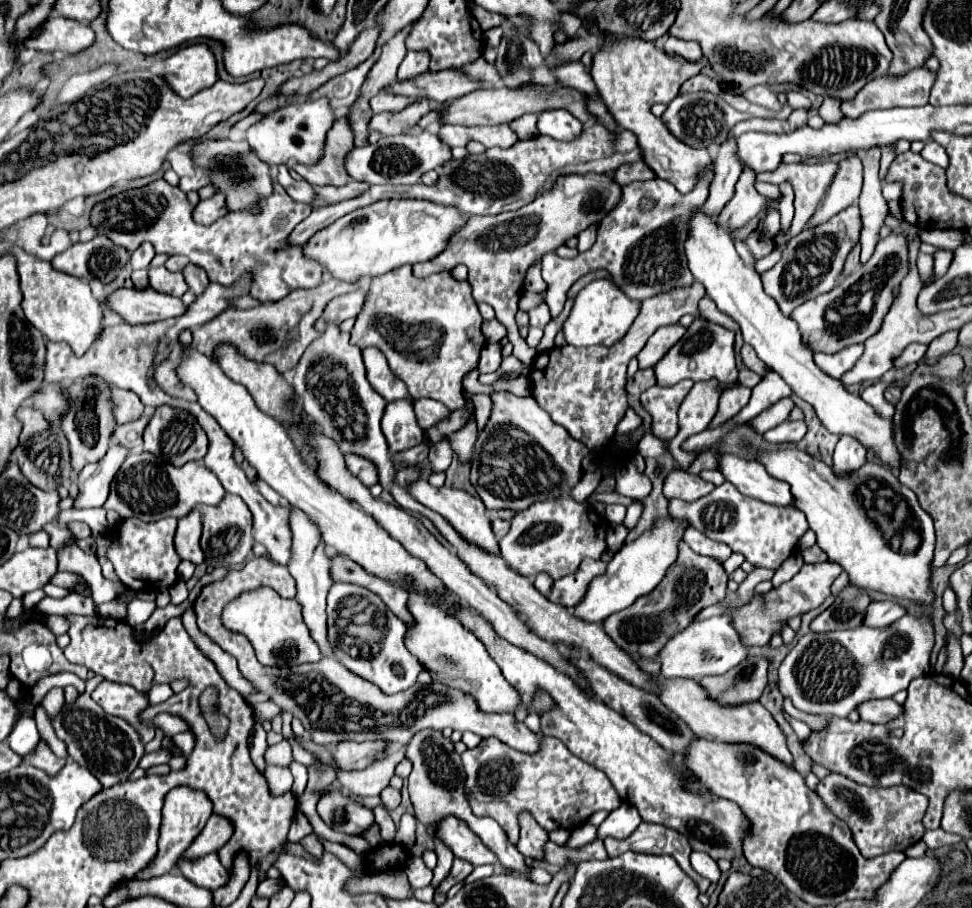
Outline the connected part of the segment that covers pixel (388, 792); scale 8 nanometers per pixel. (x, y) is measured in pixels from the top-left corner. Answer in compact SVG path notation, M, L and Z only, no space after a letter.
M387 786L387 788L381 792L381 802L383 802L383 806L391 812L391 810L395 810L395 808L399 806L399 802L401 802L401 792L399 792L399 790L393 790L391 786Z

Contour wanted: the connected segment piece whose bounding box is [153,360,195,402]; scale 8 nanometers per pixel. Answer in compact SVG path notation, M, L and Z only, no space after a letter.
M171 360L171 362L163 362L163 364L157 364L155 366L155 372L153 372L153 380L155 384L169 396L173 398L181 398L181 400L187 400L187 402L195 402L195 392L187 386L183 386L179 382L179 378L175 376L175 370L173 370L173 362L177 360Z

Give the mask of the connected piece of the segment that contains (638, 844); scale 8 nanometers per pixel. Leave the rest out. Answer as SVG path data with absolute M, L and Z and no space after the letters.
M641 822L639 828L625 840L617 840L614 838L606 838L604 846L607 854L611 858L631 850L631 852L641 852L641 854L669 854L677 860L677 864L681 866L681 870L693 878L693 882L697 884L699 892L707 892L709 888L709 880L699 876L691 864L689 864L689 854L691 854L691 846L687 842L687 838L671 828L659 826L659 824L649 824L649 822Z

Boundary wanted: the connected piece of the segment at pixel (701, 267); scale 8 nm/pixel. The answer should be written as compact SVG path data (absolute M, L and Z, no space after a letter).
M703 210L695 212L695 220L691 220L691 236L687 240L687 260L689 260L691 274L695 276L697 282L705 286L707 294L721 308L721 312L727 312L731 318L739 322L745 344L753 346L757 356L771 370L775 370L799 398L803 398L815 408L821 424L829 432L837 436L845 436L845 434L853 436L867 450L873 450L881 464L897 470L901 468L903 454L895 444L893 420L879 416L873 410L873 406L869 406L861 396L851 394L839 378L825 374L815 364L813 350L803 340L795 320L781 314L777 302L765 294L757 270L745 266L743 260L739 258L729 232L723 232L715 224L715 218L705 216Z

